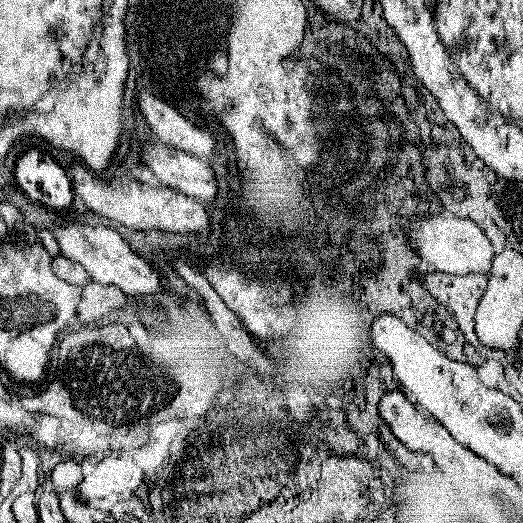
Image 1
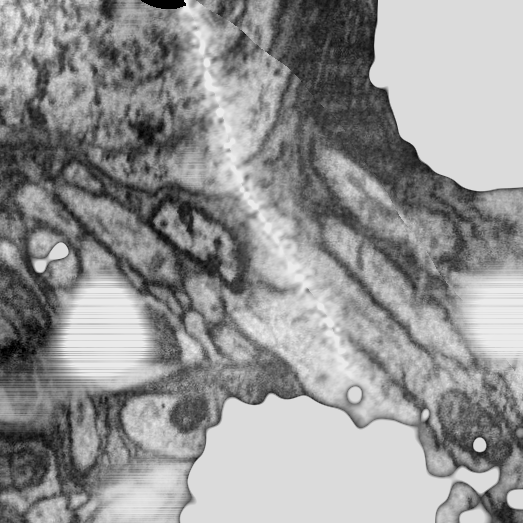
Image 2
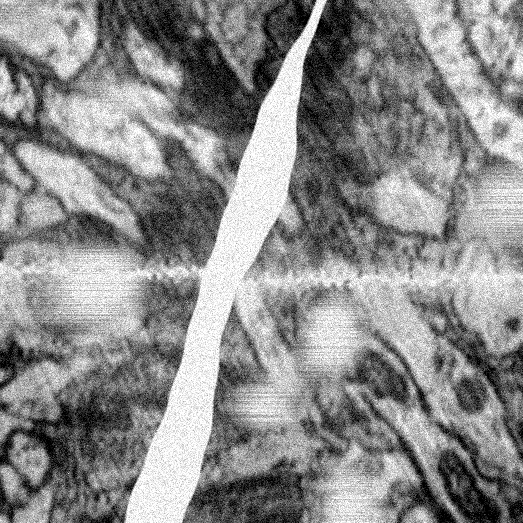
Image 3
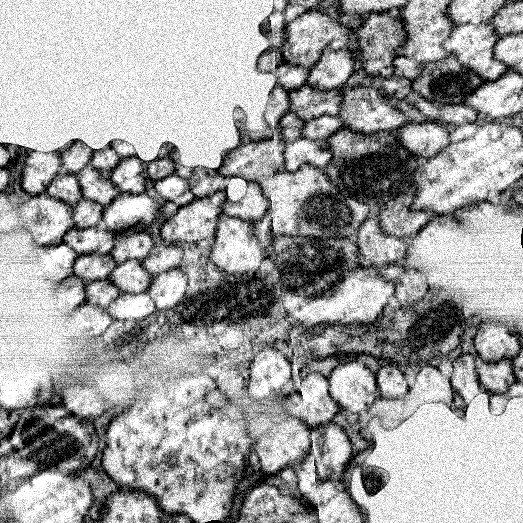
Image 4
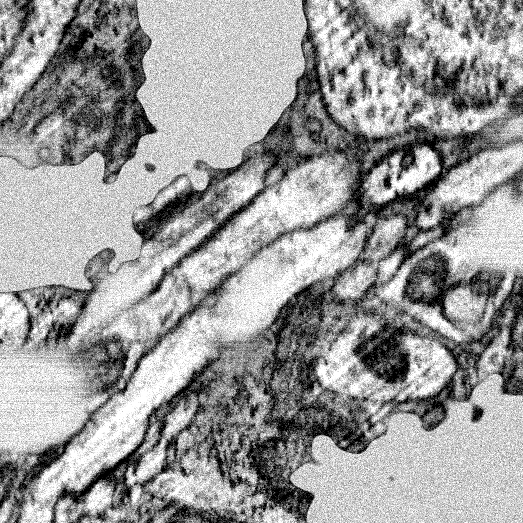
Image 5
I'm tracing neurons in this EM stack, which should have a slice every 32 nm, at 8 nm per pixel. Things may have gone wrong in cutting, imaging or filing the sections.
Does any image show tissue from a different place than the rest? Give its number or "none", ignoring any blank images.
4

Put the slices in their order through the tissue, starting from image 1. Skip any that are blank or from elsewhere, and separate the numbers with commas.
1, 3, 5, 2

